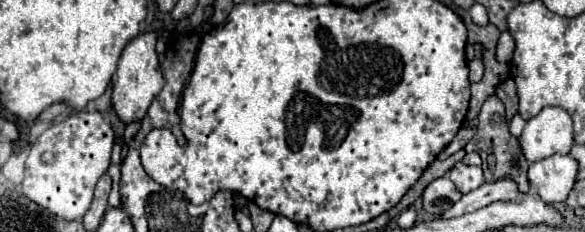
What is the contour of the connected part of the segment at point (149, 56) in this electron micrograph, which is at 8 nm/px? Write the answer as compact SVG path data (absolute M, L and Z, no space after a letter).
M144 32L140 36L136 36L134 40L128 42L128 46L124 48L124 52L120 56L114 92L112 92L112 106L122 122L142 120L150 102L154 100L154 96L160 92L160 88L164 84L160 64L158 64L158 54L156 54L156 38L158 38L156 32Z

